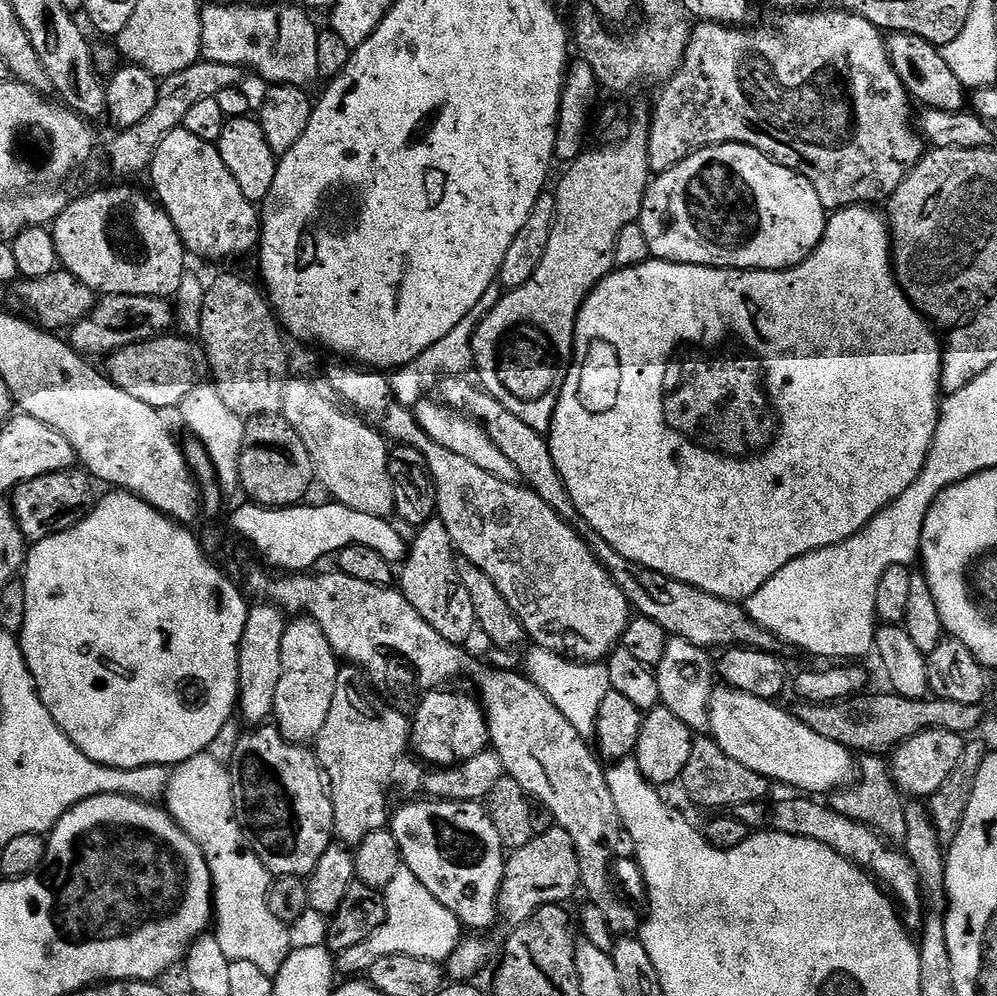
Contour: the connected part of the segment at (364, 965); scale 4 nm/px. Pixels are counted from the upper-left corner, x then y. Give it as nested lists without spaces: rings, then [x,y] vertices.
[[[402,866],[386,889],[382,926],[370,938],[366,938],[366,942],[350,946],[350,950],[339,953],[336,956],[336,971],[341,977],[356,978],[367,973],[380,956],[390,954],[406,954],[410,958],[439,961],[440,944],[455,946],[461,939],[460,920],[450,914],[450,910],[446,910],[446,906],[442,906],[442,902],[438,902],[434,894],[430,894],[430,890],[422,886],[422,882],[418,882],[418,878],[414,878],[411,870]]]

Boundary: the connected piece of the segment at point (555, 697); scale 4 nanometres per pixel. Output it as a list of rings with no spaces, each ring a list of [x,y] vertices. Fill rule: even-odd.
[[[533,647],[532,653],[524,660],[523,671],[528,679],[534,681],[558,706],[558,710],[578,730],[581,736],[588,738],[596,731],[596,715],[602,698],[610,691],[610,674],[607,667],[600,662],[581,662],[559,652],[548,652],[545,648]]]

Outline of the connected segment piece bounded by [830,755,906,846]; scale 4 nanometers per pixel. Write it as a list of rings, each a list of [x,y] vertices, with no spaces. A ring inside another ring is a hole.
[[[861,755],[858,760],[858,782],[839,789],[831,797],[830,806],[838,814],[854,822],[862,822],[867,828],[873,828],[879,836],[893,845],[903,845],[906,838],[906,814],[904,813],[906,800],[892,781],[890,764],[884,756]]]

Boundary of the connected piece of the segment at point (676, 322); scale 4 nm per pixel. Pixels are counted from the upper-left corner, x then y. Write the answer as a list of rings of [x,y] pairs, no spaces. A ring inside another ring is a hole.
[[[857,206],[857,207],[854,207],[854,208],[841,208],[841,209],[839,209],[839,210],[836,210],[836,211],[833,211],[833,212],[832,212],[832,213],[831,213],[831,215],[829,215],[829,216],[828,216],[828,225],[827,225],[827,226],[826,226],[826,230],[825,230],[825,231],[824,231],[824,239],[823,239],[823,240],[821,240],[821,241],[820,241],[820,244],[819,244],[819,245],[818,245],[818,247],[817,247],[817,248],[816,248],[816,249],[814,249],[814,250],[813,250],[813,252],[812,252],[812,253],[811,253],[811,254],[810,254],[810,255],[809,255],[809,256],[807,256],[807,257],[806,257],[806,258],[805,258],[805,259],[804,259],[804,260],[803,260],[803,261],[802,261],[802,263],[801,263],[801,264],[796,264],[796,265],[795,265],[795,266],[794,266],[794,267],[793,267],[793,268],[786,268],[786,269],[783,269],[783,270],[781,270],[781,271],[779,271],[779,272],[762,272],[762,271],[759,271],[759,270],[733,270],[733,269],[730,269],[730,268],[707,268],[707,267],[706,267],[706,266],[702,266],[702,265],[701,265],[701,264],[673,264],[673,263],[672,263],[672,261],[670,261],[670,260],[658,260],[658,259],[655,259],[655,258],[650,258],[650,259],[649,259],[649,260],[648,260],[648,261],[647,261],[647,262],[645,262],[645,263],[644,263],[644,264],[639,264],[639,265],[638,265],[638,266],[634,266],[634,267],[633,267],[633,268],[616,268],[616,269],[615,269],[615,270],[613,270],[613,271],[611,271],[611,272],[609,272],[609,274],[608,274],[608,277],[606,277],[606,278],[605,278],[605,280],[602,280],[602,281],[600,281],[600,283],[599,283],[599,284],[597,284],[597,285],[596,285],[596,289],[594,289],[594,291],[593,291],[593,292],[591,292],[591,294],[590,294],[590,295],[588,295],[588,297],[587,297],[587,298],[585,298],[585,300],[584,300],[584,304],[583,304],[583,305],[581,305],[581,307],[580,307],[580,312],[579,312],[579,313],[577,313],[577,315],[576,315],[576,325],[575,325],[575,326],[574,326],[574,332],[573,332],[573,334],[572,334],[572,355],[571,355],[571,360],[570,360],[570,363],[569,363],[569,364],[568,364],[568,365],[567,365],[567,368],[566,368],[566,371],[565,371],[565,373],[564,373],[564,378],[563,378],[563,381],[562,381],[562,383],[561,383],[561,385],[560,385],[560,387],[559,387],[559,389],[558,389],[558,395],[557,395],[557,397],[556,397],[556,408],[555,408],[555,409],[553,409],[553,411],[552,411],[552,424],[551,424],[551,425],[549,425],[549,427],[548,427],[548,428],[547,428],[547,431],[546,431],[546,441],[547,441],[547,444],[548,444],[548,453],[549,453],[549,454],[551,454],[551,456],[552,456],[552,461],[553,461],[553,462],[554,462],[554,466],[555,466],[555,467],[556,467],[556,470],[557,470],[557,472],[558,472],[558,474],[559,474],[559,475],[560,475],[560,478],[561,478],[561,480],[562,480],[562,482],[563,482],[563,483],[564,483],[564,486],[565,486],[565,488],[566,488],[566,490],[567,490],[567,491],[568,491],[568,494],[569,494],[569,496],[570,496],[570,498],[571,498],[571,499],[572,499],[572,502],[573,502],[573,504],[574,504],[574,506],[575,506],[575,507],[576,507],[576,509],[577,509],[577,510],[578,510],[578,514],[579,514],[579,515],[580,515],[580,519],[581,519],[581,521],[583,521],[583,523],[586,523],[586,524],[588,524],[588,525],[590,525],[590,526],[591,526],[591,528],[593,528],[593,530],[594,530],[594,531],[595,531],[595,532],[597,532],[597,533],[598,533],[598,534],[599,534],[599,536],[601,536],[601,537],[602,537],[602,538],[604,538],[604,539],[605,539],[605,540],[606,540],[606,542],[608,542],[608,543],[609,543],[609,544],[610,544],[610,546],[611,546],[611,547],[612,547],[612,548],[613,548],[613,549],[614,549],[614,550],[618,550],[618,554],[622,554],[622,558],[630,558],[630,562],[638,562],[638,566],[642,566],[642,567],[643,567],[643,568],[649,568],[649,569],[650,569],[650,570],[654,570],[654,571],[655,571],[655,572],[657,572],[657,573],[658,573],[658,574],[666,574],[666,575],[667,575],[667,576],[669,576],[669,577],[670,577],[670,578],[674,578],[674,579],[675,579],[675,580],[677,580],[677,581],[678,581],[678,582],[686,582],[686,583],[687,583],[687,584],[689,584],[689,585],[690,585],[690,586],[694,586],[694,587],[695,587],[695,588],[697,588],[697,589],[698,589],[698,590],[706,590],[706,594],[714,594],[714,595],[715,595],[715,596],[717,596],[717,597],[718,597],[718,598],[722,598],[722,599],[723,599],[723,600],[735,600],[735,601],[737,601],[737,602],[746,602],[746,601],[747,601],[747,600],[748,600],[748,599],[749,599],[749,598],[751,598],[751,597],[752,597],[752,596],[753,596],[753,595],[754,595],[754,594],[755,594],[755,593],[756,593],[756,591],[758,591],[758,589],[760,589],[760,588],[761,588],[761,587],[762,587],[762,586],[763,586],[763,585],[764,585],[764,584],[765,584],[765,582],[767,582],[767,580],[769,580],[769,579],[770,579],[770,578],[774,578],[774,574],[778,574],[778,570],[782,570],[782,566],[786,566],[786,565],[787,565],[787,564],[789,564],[789,563],[790,563],[790,562],[794,562],[794,558],[800,558],[800,557],[801,557],[801,556],[802,556],[802,554],[808,554],[808,553],[810,553],[810,552],[813,552],[813,551],[814,551],[814,550],[822,550],[822,549],[823,549],[823,548],[825,548],[825,547],[826,547],[826,546],[834,546],[834,545],[835,545],[835,544],[840,544],[840,543],[842,543],[842,541],[843,541],[843,540],[845,540],[845,539],[846,539],[846,538],[850,538],[850,537],[851,537],[851,536],[853,536],[853,535],[854,535],[854,534],[858,534],[858,530],[862,530],[862,529],[863,529],[863,528],[864,528],[864,527],[866,527],[866,525],[867,525],[867,524],[868,524],[868,523],[870,523],[870,521],[872,521],[872,520],[873,520],[873,519],[874,519],[874,518],[875,518],[875,517],[876,517],[876,516],[877,516],[877,515],[878,515],[878,513],[879,513],[879,512],[881,512],[881,510],[882,510],[882,509],[883,509],[883,508],[885,508],[885,507],[886,507],[886,506],[887,506],[887,504],[891,504],[891,503],[892,503],[892,501],[894,501],[894,500],[897,500],[897,498],[898,498],[898,497],[900,497],[900,495],[901,495],[901,494],[902,494],[902,490],[904,490],[904,489],[905,489],[905,488],[906,488],[906,486],[908,486],[908,485],[909,485],[909,484],[910,484],[910,482],[912,482],[912,481],[913,481],[913,480],[914,480],[914,478],[916,478],[916,477],[917,477],[917,474],[918,474],[918,473],[919,473],[919,472],[920,472],[920,471],[921,471],[921,469],[923,469],[923,468],[924,468],[924,462],[925,462],[925,458],[926,458],[926,456],[927,456],[927,453],[928,453],[928,450],[929,450],[929,446],[930,446],[930,444],[931,444],[931,440],[932,440],[932,439],[933,439],[933,437],[934,437],[934,436],[935,436],[935,432],[936,432],[936,426],[937,426],[937,422],[938,422],[938,420],[939,420],[939,412],[940,412],[940,406],[941,406],[941,403],[942,403],[942,389],[941,389],[941,387],[940,387],[940,383],[939,383],[939,364],[940,364],[940,362],[941,362],[941,359],[942,359],[942,340],[941,340],[941,337],[940,337],[940,340],[939,340],[939,338],[938,338],[938,337],[936,337],[936,335],[938,335],[938,332],[937,332],[937,329],[936,329],[936,328],[935,328],[935,327],[933,327],[933,325],[932,325],[932,324],[931,324],[931,323],[929,323],[929,321],[927,321],[927,320],[925,320],[925,319],[924,319],[924,317],[923,317],[923,316],[921,316],[921,315],[920,315],[920,313],[919,313],[919,312],[917,312],[917,310],[916,310],[916,308],[915,308],[915,307],[913,307],[913,305],[912,305],[912,304],[911,304],[911,303],[909,303],[909,301],[908,301],[908,300],[907,300],[907,299],[906,299],[906,298],[905,298],[905,294],[904,294],[904,292],[903,292],[903,291],[901,291],[901,289],[900,289],[900,287],[899,287],[899,286],[898,286],[898,282],[897,282],[897,281],[896,281],[896,274],[895,274],[895,271],[894,271],[894,261],[893,261],[893,259],[892,259],[892,242],[891,242],[891,239],[890,239],[890,237],[889,237],[889,234],[888,234],[888,221],[887,221],[887,219],[885,219],[885,217],[884,217],[884,216],[883,216],[883,215],[881,215],[881,213],[880,213],[880,216],[879,216],[879,214],[878,214],[878,213],[876,213],[876,212],[875,212],[875,210],[874,210],[874,209],[875,209],[875,207],[872,207],[872,206]]]

